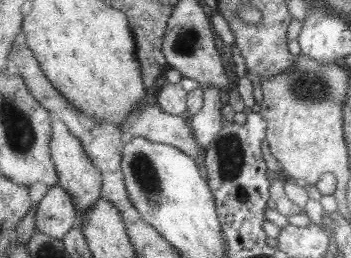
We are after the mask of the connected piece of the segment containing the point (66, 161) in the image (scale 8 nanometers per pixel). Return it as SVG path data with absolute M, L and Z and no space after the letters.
M64 121L53 122L52 153L54 164L57 166L58 174L61 177L59 185L74 197L78 209L78 226L83 231L83 220L87 213L93 210L94 203L101 196L101 171L86 156L86 149L82 141L70 132Z

